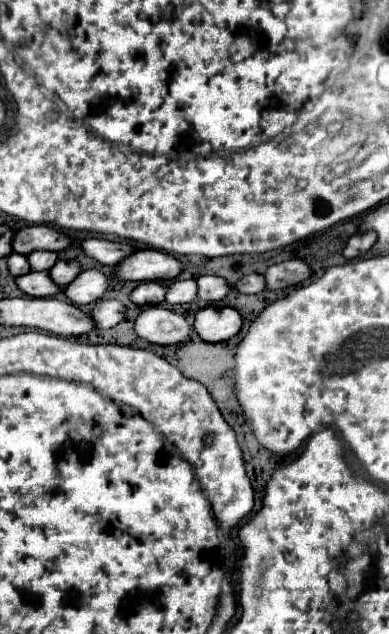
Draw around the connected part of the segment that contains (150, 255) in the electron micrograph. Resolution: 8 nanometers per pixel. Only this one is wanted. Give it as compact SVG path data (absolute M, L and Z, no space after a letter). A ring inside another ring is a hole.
M154 249L136 251L118 265L118 277L124 281L150 281L150 279L172 281L176 277L142 277L142 275L180 275L182 271L184 265L176 257Z

